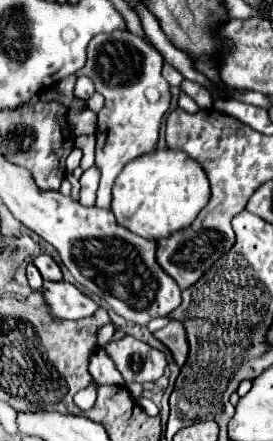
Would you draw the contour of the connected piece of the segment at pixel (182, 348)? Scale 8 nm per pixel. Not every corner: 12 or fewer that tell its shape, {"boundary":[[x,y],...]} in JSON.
{"boundary":[[168,322],[154,336],[168,346],[178,366],[188,356],[184,326]]}

